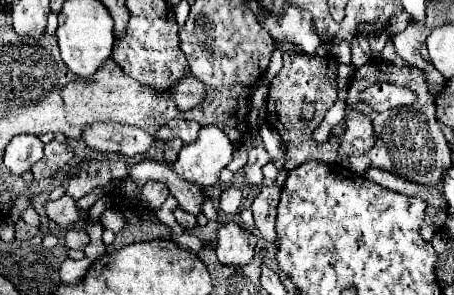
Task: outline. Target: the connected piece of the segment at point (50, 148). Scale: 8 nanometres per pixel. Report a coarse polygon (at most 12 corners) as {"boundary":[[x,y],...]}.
{"boundary":[[54,139],[31,167],[35,181],[45,181],[67,165],[67,145]]}

